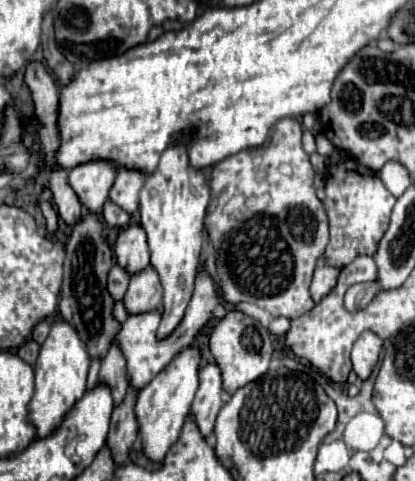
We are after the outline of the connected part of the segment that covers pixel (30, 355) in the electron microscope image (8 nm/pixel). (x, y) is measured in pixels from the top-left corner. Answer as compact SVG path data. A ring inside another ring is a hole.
M29 339L25 345L21 345L19 349L17 349L17 355L23 359L23 361L27 361L27 363L35 363L37 361L37 355L39 355L39 343L37 341L33 341L33 339Z

